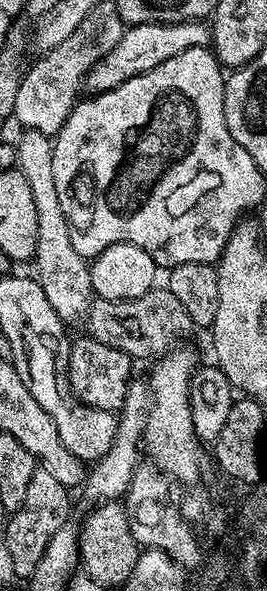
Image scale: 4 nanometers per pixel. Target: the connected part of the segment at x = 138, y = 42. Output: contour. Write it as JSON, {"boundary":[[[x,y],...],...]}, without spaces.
{"boundary":[[[203,21],[199,22],[175,22],[174,24],[138,24],[128,26],[124,34],[118,40],[102,60],[93,68],[87,78],[84,79],[83,89],[88,92],[99,92],[102,90],[113,90],[118,88],[126,80],[134,80],[134,76],[142,76],[142,72],[150,72],[150,68],[158,68],[158,64],[166,64],[166,60],[174,60],[174,56],[182,56],[190,48],[199,46],[207,47],[212,40],[211,29]]]}

